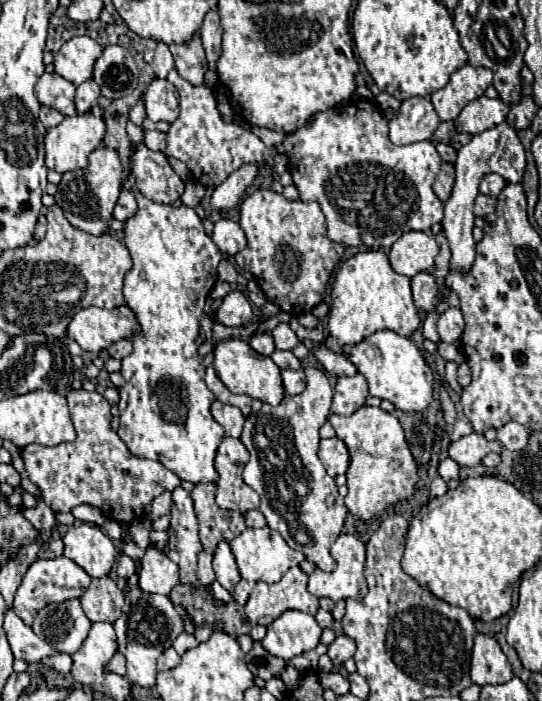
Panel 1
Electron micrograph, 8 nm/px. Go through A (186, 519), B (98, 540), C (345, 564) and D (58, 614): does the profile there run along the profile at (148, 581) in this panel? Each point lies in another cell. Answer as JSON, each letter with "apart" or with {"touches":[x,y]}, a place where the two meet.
{"A":{"touches":[175,563]},"B":"apart","C":"apart","D":"apart"}

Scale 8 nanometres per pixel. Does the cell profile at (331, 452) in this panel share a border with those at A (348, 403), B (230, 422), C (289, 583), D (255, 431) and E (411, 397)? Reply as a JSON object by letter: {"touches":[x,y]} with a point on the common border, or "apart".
{"A":"apart","B":"apart","C":"apart","D":{"touches":[321,461]},"E":"apart"}

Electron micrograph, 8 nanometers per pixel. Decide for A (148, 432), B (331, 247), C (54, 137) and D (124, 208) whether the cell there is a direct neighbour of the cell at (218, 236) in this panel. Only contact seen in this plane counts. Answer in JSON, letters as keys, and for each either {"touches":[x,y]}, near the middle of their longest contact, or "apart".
{"A":{"touches":[217,246]},"B":{"touches":[245,239]},"C":"apart","D":"apart"}

